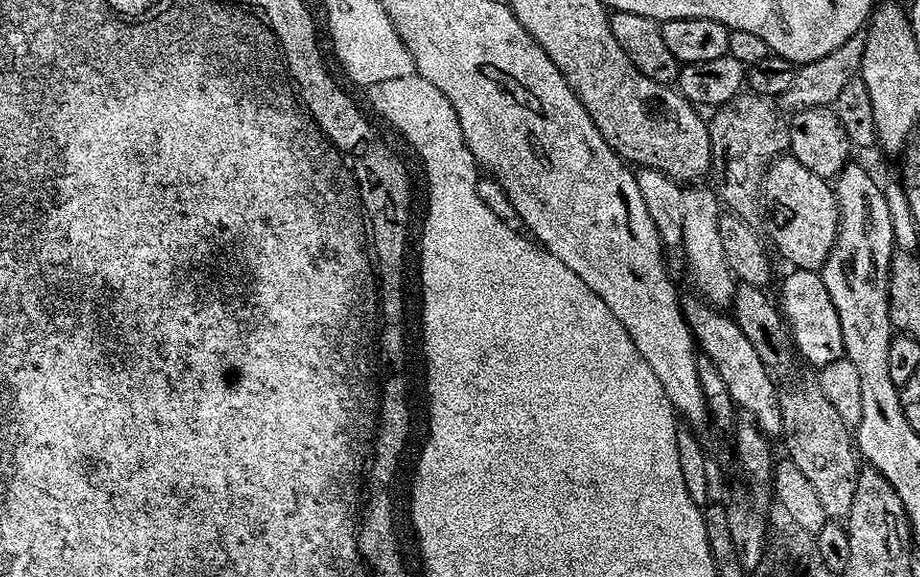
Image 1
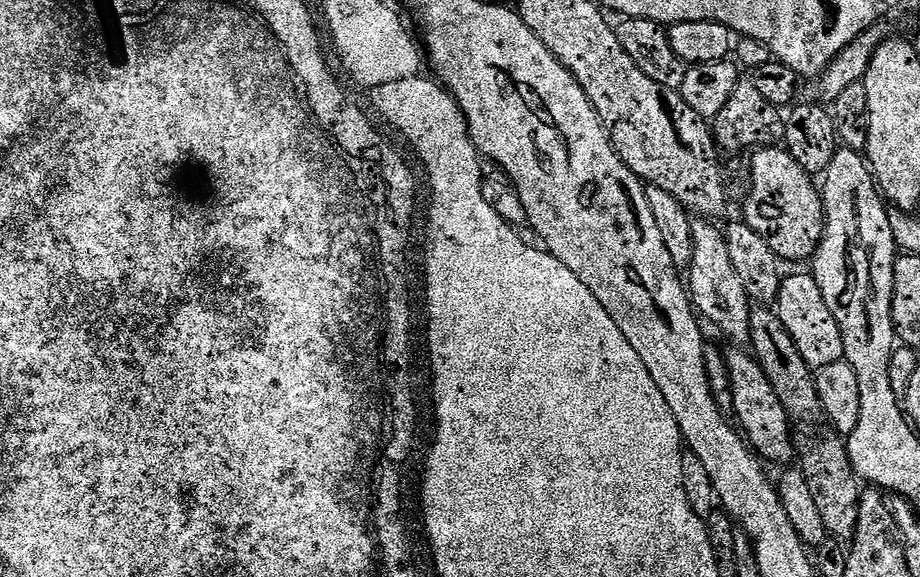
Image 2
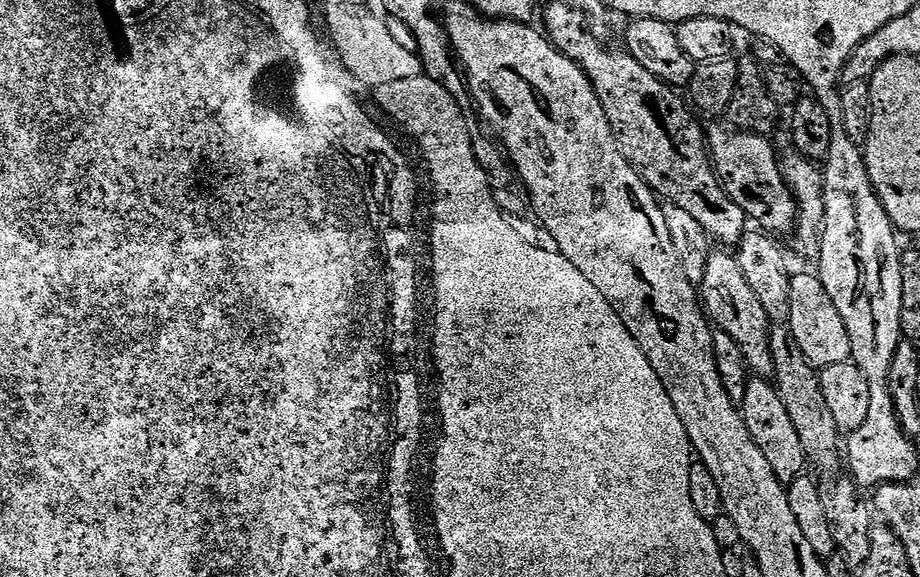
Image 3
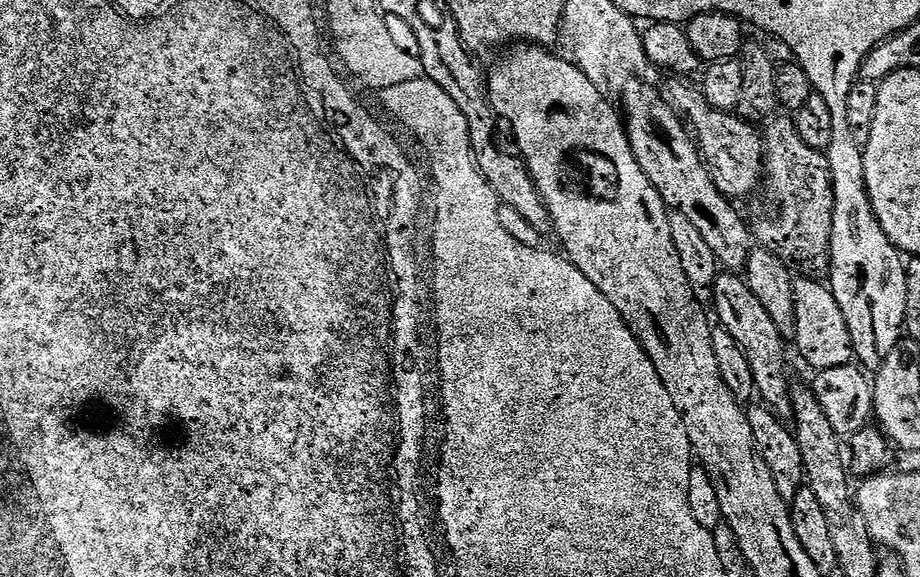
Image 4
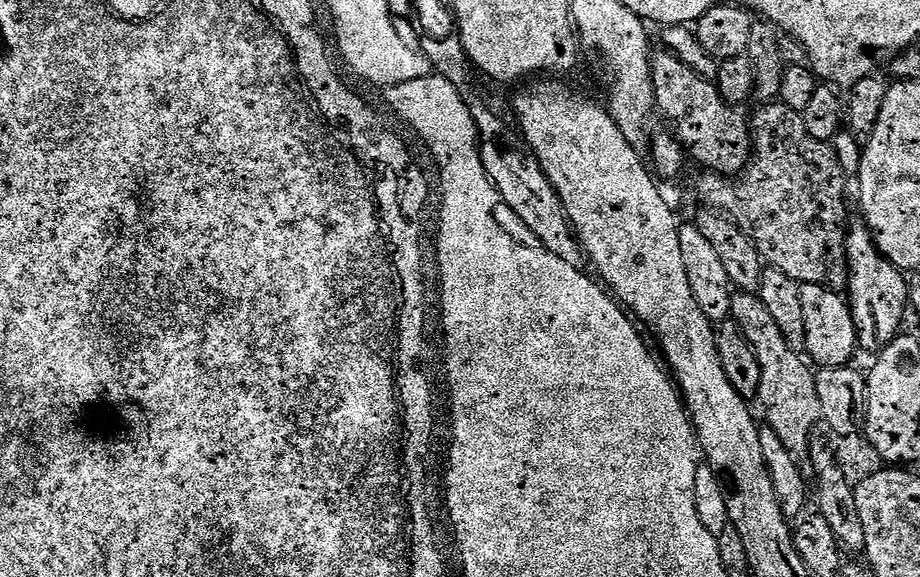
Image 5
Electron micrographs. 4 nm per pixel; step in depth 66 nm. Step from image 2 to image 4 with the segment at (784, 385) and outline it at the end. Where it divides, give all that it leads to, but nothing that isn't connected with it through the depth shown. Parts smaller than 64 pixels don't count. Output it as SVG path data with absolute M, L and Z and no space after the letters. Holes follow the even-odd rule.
M793 387L791 389L792 413L794 423L794 435L798 442L798 450L802 450L802 462L804 463L804 478L806 487L814 492L815 497L821 502L828 514L840 512L854 496L853 485L848 485L850 468L846 460L840 455L842 438L830 426L826 419L826 413L822 410L822 402L813 394L811 387Z

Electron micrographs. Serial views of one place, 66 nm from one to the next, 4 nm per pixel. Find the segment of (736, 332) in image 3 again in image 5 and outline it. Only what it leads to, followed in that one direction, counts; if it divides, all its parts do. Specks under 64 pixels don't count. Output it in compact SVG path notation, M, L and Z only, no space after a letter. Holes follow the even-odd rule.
M741 291L735 293L730 316L750 342L758 360L762 375L757 401L764 408L767 427L774 430L778 438L785 443L786 450L790 451L797 463L807 463L814 434L812 432L823 419L815 371L799 353L790 348L759 295Z

